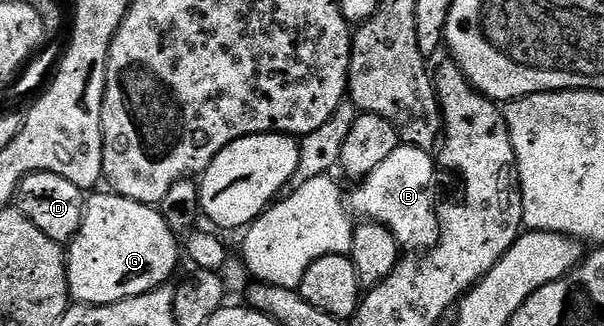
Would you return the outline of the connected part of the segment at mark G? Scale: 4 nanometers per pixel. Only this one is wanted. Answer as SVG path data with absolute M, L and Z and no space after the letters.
M112 191L104 192L94 192L86 200L83 223L67 246L69 295L78 305L110 305L138 297L166 284L170 280L169 276L177 269L179 238L171 231L160 208L120 197Z

